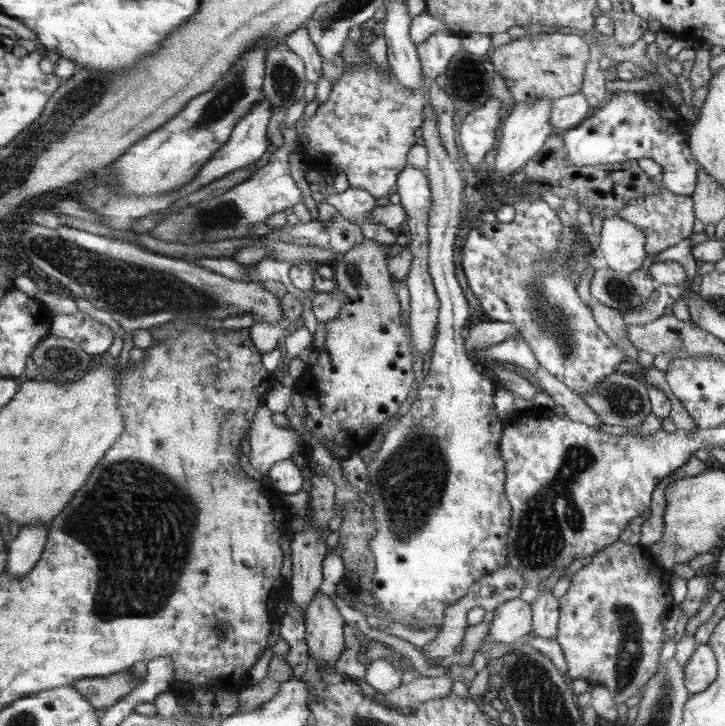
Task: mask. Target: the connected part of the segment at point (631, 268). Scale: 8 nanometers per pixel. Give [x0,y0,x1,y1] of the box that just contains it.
[597,216,645,275]

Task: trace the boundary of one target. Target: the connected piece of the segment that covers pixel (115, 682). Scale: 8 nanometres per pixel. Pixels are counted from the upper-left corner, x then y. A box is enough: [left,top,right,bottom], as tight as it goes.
[70,670,142,709]

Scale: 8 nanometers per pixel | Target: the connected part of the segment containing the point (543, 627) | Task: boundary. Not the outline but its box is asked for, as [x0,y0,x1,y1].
[531,590,559,640]

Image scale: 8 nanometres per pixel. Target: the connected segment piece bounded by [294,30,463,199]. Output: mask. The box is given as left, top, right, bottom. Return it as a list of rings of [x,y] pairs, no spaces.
[[[441,30],[441,32],[435,32],[435,34],[430,35],[425,41],[422,41],[420,44],[417,44],[417,53],[418,58],[421,62],[421,87],[417,89],[411,89],[405,87],[402,82],[397,79],[397,76],[394,73],[390,73],[385,79],[381,75],[377,64],[374,61],[370,63],[366,63],[365,65],[352,65],[351,67],[348,65],[348,68],[343,72],[342,76],[334,82],[331,87],[330,96],[328,96],[328,100],[320,105],[314,116],[307,119],[298,119],[296,122],[296,134],[299,137],[300,144],[300,136],[306,136],[308,138],[308,144],[302,144],[303,151],[303,159],[305,160],[305,164],[307,164],[310,168],[315,168],[319,172],[324,170],[329,170],[333,172],[334,170],[342,170],[344,174],[346,174],[346,178],[348,179],[348,184],[352,188],[361,188],[362,190],[367,190],[368,194],[371,194],[374,198],[378,199],[382,196],[382,198],[386,198],[390,196],[390,194],[394,194],[396,192],[396,180],[399,180],[399,174],[407,167],[407,160],[409,151],[414,146],[414,142],[416,142],[416,138],[414,138],[414,132],[416,132],[416,128],[422,128],[423,126],[423,118],[425,117],[425,108],[430,102],[429,94],[431,90],[431,84],[438,78],[438,76],[442,76],[447,71],[447,68],[451,64],[451,59],[454,58],[455,54],[463,48],[462,36],[453,34],[450,31]]]

